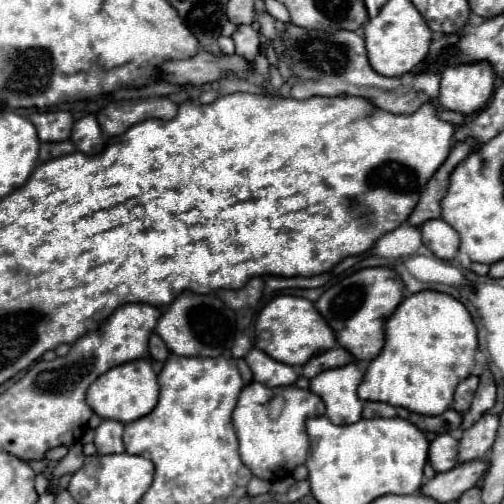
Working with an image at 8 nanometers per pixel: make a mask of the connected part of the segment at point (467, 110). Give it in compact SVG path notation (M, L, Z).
M488 61L450 63L442 71L438 103L442 109L472 115L480 111L494 91L494 71Z

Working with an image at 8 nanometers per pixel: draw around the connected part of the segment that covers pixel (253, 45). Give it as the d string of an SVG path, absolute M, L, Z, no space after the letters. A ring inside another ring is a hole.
M240 25L234 35L234 45L236 45L236 55L248 59L248 61L254 61L258 51L260 51L260 39L258 39L258 33L250 27L250 25Z

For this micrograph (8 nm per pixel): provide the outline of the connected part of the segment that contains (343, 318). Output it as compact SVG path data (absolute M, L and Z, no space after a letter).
M366 267L338 279L316 301L316 309L334 329L338 343L358 361L372 361L384 347L384 323L396 311L404 297L404 283L390 267Z

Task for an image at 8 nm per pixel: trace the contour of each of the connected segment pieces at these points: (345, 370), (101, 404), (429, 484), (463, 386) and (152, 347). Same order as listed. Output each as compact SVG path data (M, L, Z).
M348 363L340 369L328 369L310 381L310 391L322 397L326 403L326 417L334 425L356 423L362 419L362 401L356 389L364 377L364 369L358 363Z
M134 359L124 365L108 369L104 375L100 375L86 393L88 405L102 417L102 419L116 419L122 423L136 421L144 415L148 415L158 401L158 381L156 373L150 365L150 359Z
M482 459L458 463L454 469L446 473L438 473L434 479L426 481L422 485L422 493L430 495L438 503L448 503L452 499L458 499L464 491L480 483L480 479L486 473L486 467L488 467L486 461Z
M470 375L466 377L458 387L456 387L456 393L454 393L454 409L458 413L466 413L470 403L472 403L472 397L476 393L476 387L478 387L478 377L476 375Z
M156 333L150 335L148 351L150 351L150 357L152 359L158 359L158 361L166 361L166 357L168 357L168 347L164 345L164 341Z

